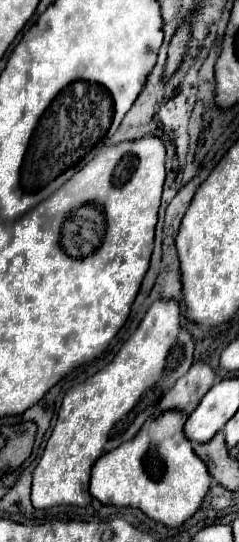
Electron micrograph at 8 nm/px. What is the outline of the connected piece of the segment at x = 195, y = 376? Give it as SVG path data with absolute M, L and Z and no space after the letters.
M192 364L186 376L182 376L174 388L162 398L162 410L178 410L182 414L194 412L208 388L214 384L216 374L208 364Z

